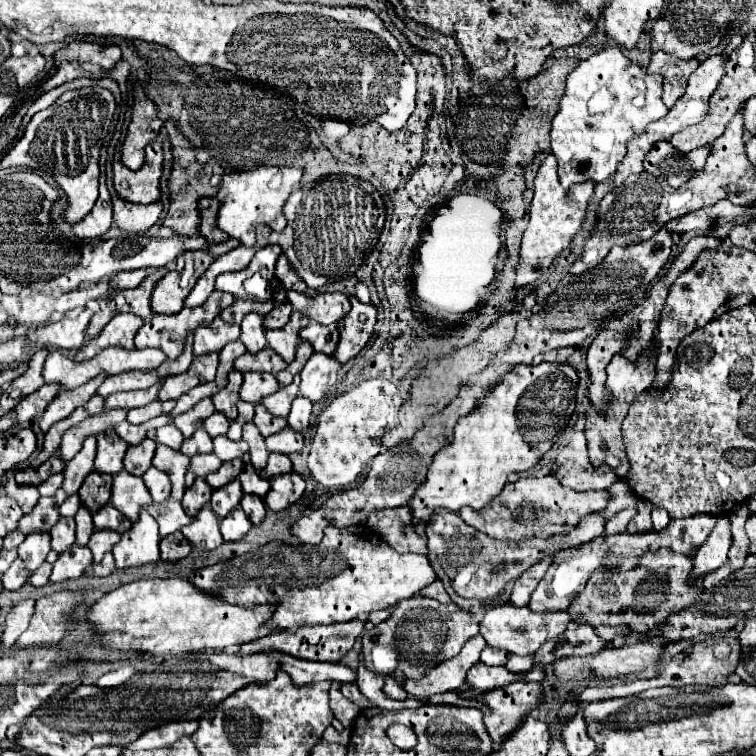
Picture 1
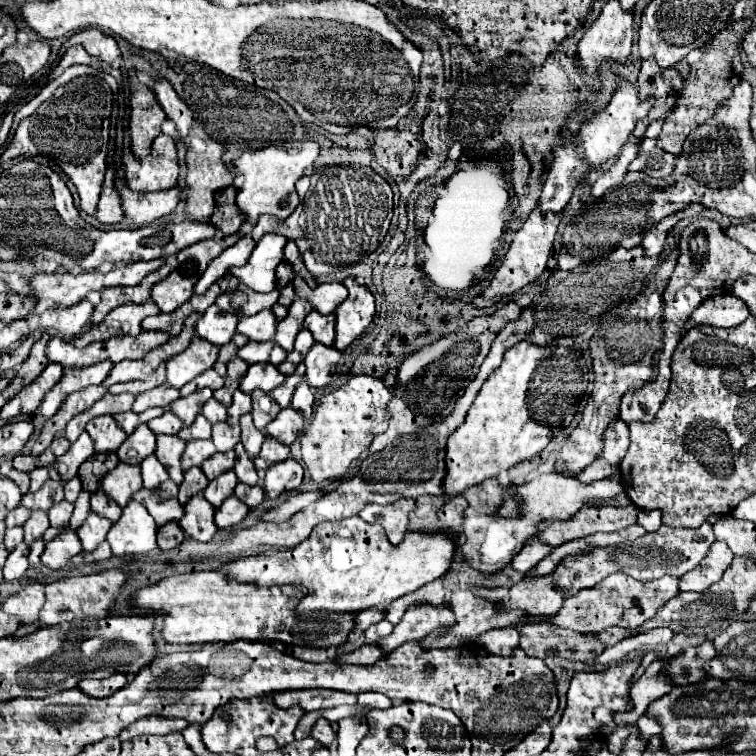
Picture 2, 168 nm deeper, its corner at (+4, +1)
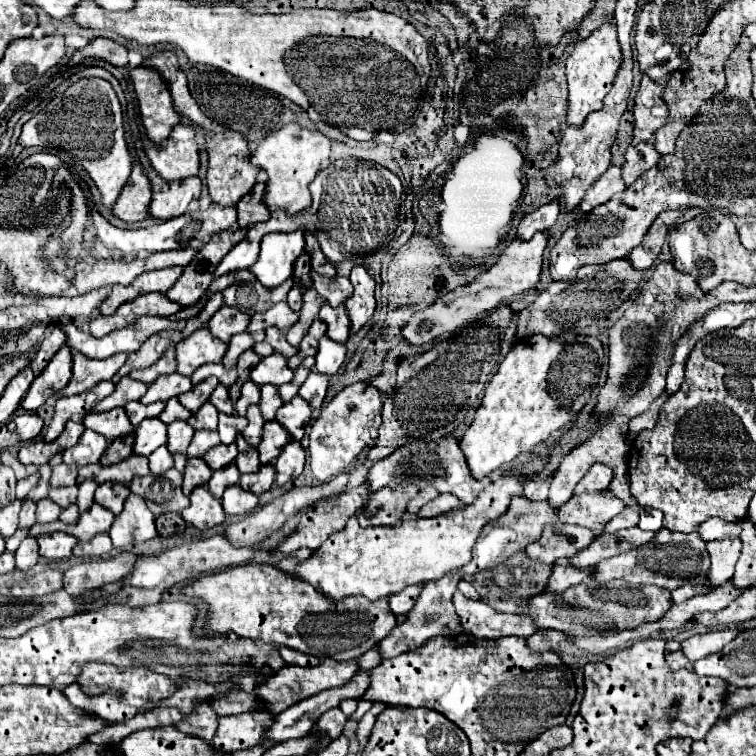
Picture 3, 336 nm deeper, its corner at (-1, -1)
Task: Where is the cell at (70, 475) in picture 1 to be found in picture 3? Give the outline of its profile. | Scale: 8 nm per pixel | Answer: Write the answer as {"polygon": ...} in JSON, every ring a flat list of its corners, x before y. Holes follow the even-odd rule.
{"polygon":[[86,429,80,435,78,443,64,451,64,463,76,463,78,467,88,465,88,463,98,463,106,447,108,447,108,441,104,435]]}

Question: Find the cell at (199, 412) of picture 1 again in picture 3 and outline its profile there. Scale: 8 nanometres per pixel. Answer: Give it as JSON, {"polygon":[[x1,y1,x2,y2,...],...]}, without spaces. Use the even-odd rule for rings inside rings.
{"polygon":[[208,377,208,379,204,379,200,385,194,385,188,393,178,395,178,401,180,401,186,409,190,409,190,411,194,413,196,409,200,409,200,405,204,405,204,401,210,399,212,389,214,389,216,385,218,385,218,379,216,379,216,377]]}

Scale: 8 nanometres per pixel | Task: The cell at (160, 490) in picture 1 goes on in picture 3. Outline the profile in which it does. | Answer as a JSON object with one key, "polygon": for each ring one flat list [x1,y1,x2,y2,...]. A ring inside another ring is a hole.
{"polygon":[[166,445,158,447,158,449,156,449,148,459,150,459,150,471,152,471,152,473,156,473,156,475,160,475,160,473,168,471,170,467,174,467,172,453,168,451,168,447,166,447]]}

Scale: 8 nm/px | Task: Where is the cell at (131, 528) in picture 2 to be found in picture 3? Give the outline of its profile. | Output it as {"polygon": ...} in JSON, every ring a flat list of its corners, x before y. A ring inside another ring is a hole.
{"polygon":[[130,493,128,499,124,501,122,513,116,515,108,533,114,547,126,547,130,543,144,543,156,537,154,515,146,507,144,499]]}

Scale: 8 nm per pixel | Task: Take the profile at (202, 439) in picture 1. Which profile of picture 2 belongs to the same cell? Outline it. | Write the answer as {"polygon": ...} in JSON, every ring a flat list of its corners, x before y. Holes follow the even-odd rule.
{"polygon":[[199,415,191,427,185,427,179,431,177,435,183,441,193,441,193,439,209,439,211,437,211,425,207,423,207,419,203,419,203,415]]}

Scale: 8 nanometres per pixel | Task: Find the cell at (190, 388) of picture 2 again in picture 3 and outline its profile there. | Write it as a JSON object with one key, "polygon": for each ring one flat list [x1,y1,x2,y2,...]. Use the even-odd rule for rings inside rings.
{"polygon":[[206,363,206,365,200,365,200,369,196,369,196,371,192,373,192,383,196,385,196,383,200,383,204,377,210,377,210,375,216,375,218,381,224,383,226,387,230,387,230,385,236,381,236,377,238,377,236,369,226,369,222,363]]}

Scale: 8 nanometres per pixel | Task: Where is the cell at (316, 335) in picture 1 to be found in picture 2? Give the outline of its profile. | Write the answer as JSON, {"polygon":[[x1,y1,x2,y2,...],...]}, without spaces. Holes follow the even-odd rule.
{"polygon":[[311,311,305,319,305,327,313,333,313,339,331,347,335,339,335,315,319,315,317,311]]}

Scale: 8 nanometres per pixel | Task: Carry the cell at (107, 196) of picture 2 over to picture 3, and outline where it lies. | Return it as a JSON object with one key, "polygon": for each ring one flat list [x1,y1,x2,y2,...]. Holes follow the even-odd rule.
{"polygon":[[136,161,134,171,122,189,116,205,114,205,114,215,120,217,126,223,136,223,144,221,148,217,148,207,152,199,152,185,150,179,144,175,142,165]]}

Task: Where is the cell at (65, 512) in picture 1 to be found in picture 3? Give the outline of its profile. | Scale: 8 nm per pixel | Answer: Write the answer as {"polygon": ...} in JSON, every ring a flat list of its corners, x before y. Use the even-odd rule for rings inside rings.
{"polygon":[[130,455,128,459,116,463,116,465,84,465,80,467,80,477,82,479,94,479,96,483,104,483,104,481,120,481,124,485,128,485,128,481,134,475,146,475,148,469,148,459,142,455]]}

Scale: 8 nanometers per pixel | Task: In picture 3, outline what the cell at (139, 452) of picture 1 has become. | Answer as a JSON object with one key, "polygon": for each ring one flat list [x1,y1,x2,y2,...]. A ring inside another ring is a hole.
{"polygon":[[154,417,154,419,144,419,136,427,136,443,134,443,134,453,148,457,156,447,166,443,166,425]]}

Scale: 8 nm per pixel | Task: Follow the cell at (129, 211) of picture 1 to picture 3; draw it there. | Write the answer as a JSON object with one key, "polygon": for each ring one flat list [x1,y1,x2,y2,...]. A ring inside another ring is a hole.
{"polygon":[[142,157,142,165,146,169,146,175,152,181,152,203,150,203,150,213,156,219,168,221,172,217,184,215,186,207,200,197,202,193,202,181,200,177,188,177,182,181,166,181,162,179,152,167,146,157]]}

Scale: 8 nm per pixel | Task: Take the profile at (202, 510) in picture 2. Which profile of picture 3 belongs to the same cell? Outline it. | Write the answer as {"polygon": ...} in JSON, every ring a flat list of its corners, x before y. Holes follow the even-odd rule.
{"polygon":[[196,487,190,493,190,507,186,507,182,511,184,521,192,523,194,527,198,527,200,531,212,529,214,525,224,521,224,509,220,505,220,499,212,497,212,493,206,487]]}

